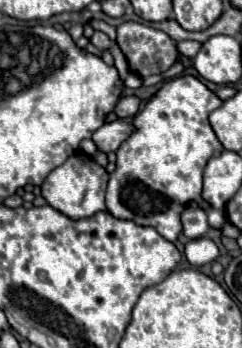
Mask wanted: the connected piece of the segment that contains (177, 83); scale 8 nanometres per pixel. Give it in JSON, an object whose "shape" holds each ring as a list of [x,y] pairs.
{"shape":[[[178,76],[164,80],[160,90],[150,96],[144,110],[140,110],[132,118],[130,124],[134,130],[130,138],[126,138],[116,150],[116,170],[110,174],[106,192],[108,212],[120,220],[130,220],[138,226],[150,226],[168,242],[176,242],[182,234],[180,216],[190,202],[198,204],[198,208],[202,210],[210,210],[212,206],[202,198],[202,174],[208,160],[224,150],[208,122],[210,112],[218,106],[222,106],[222,100],[196,76]]]}

